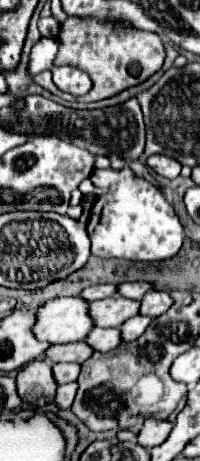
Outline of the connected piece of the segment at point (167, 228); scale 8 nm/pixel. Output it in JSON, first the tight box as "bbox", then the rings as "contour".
{"bbox":[88,179,184,261],"contour":[[[126,179],[112,185],[108,195],[100,195],[90,211],[88,235],[92,241],[92,255],[106,259],[130,261],[164,261],[182,247],[184,229],[164,195],[146,179]]]}

